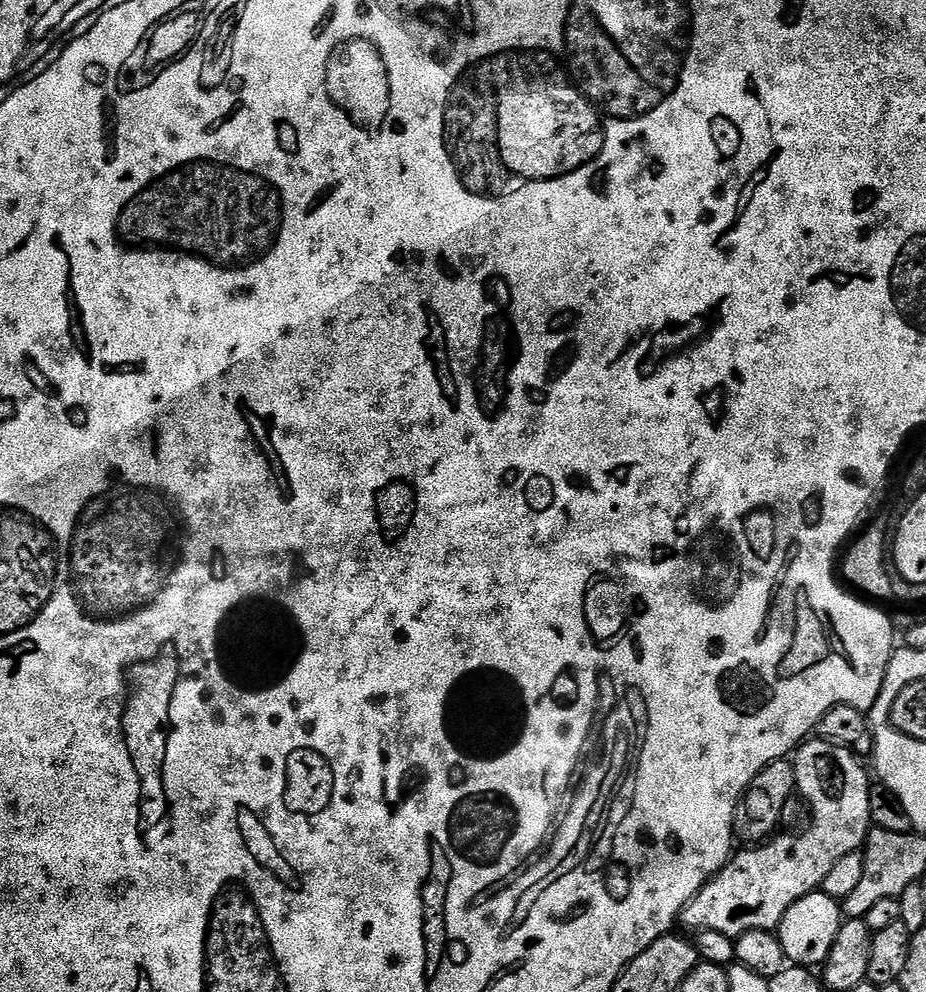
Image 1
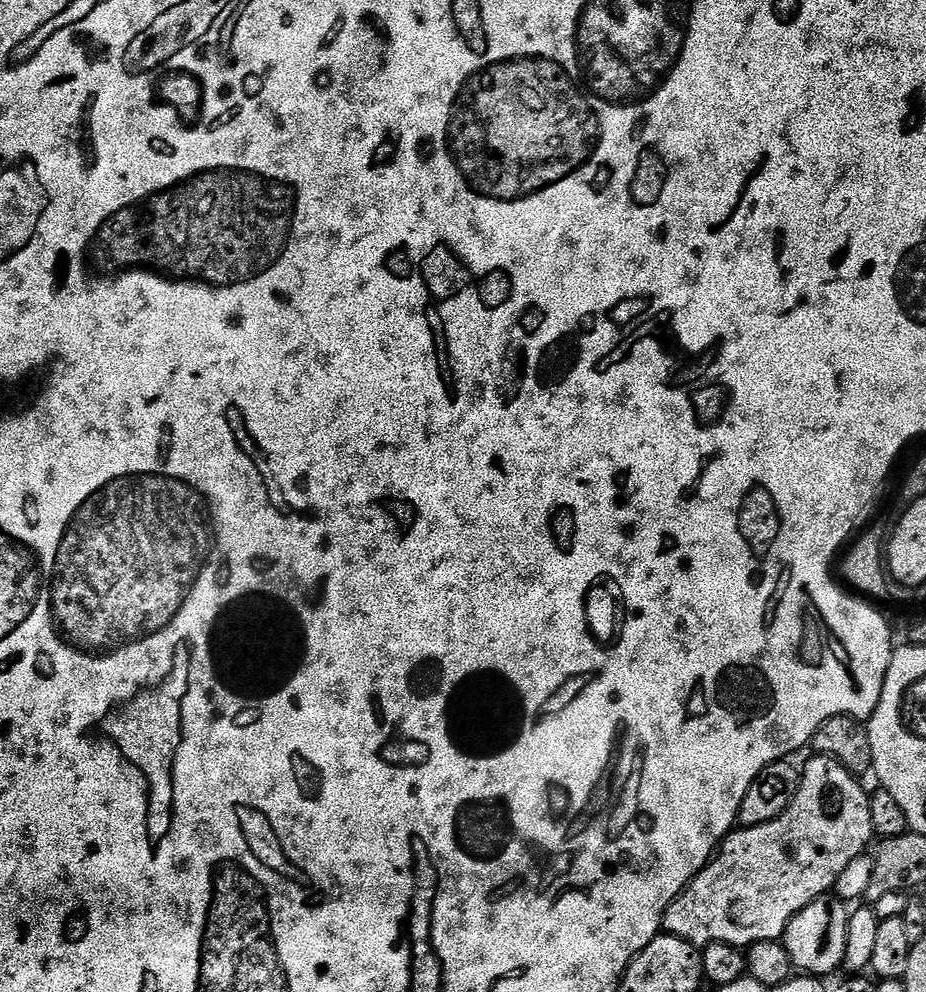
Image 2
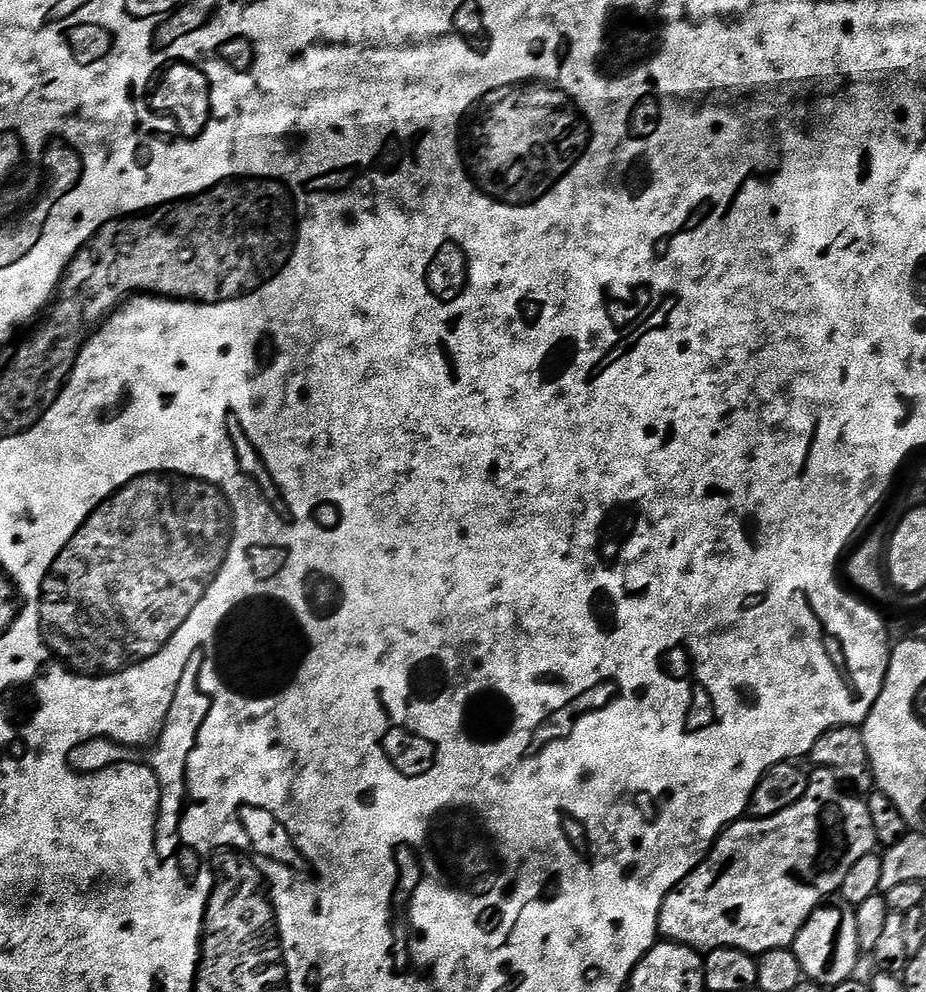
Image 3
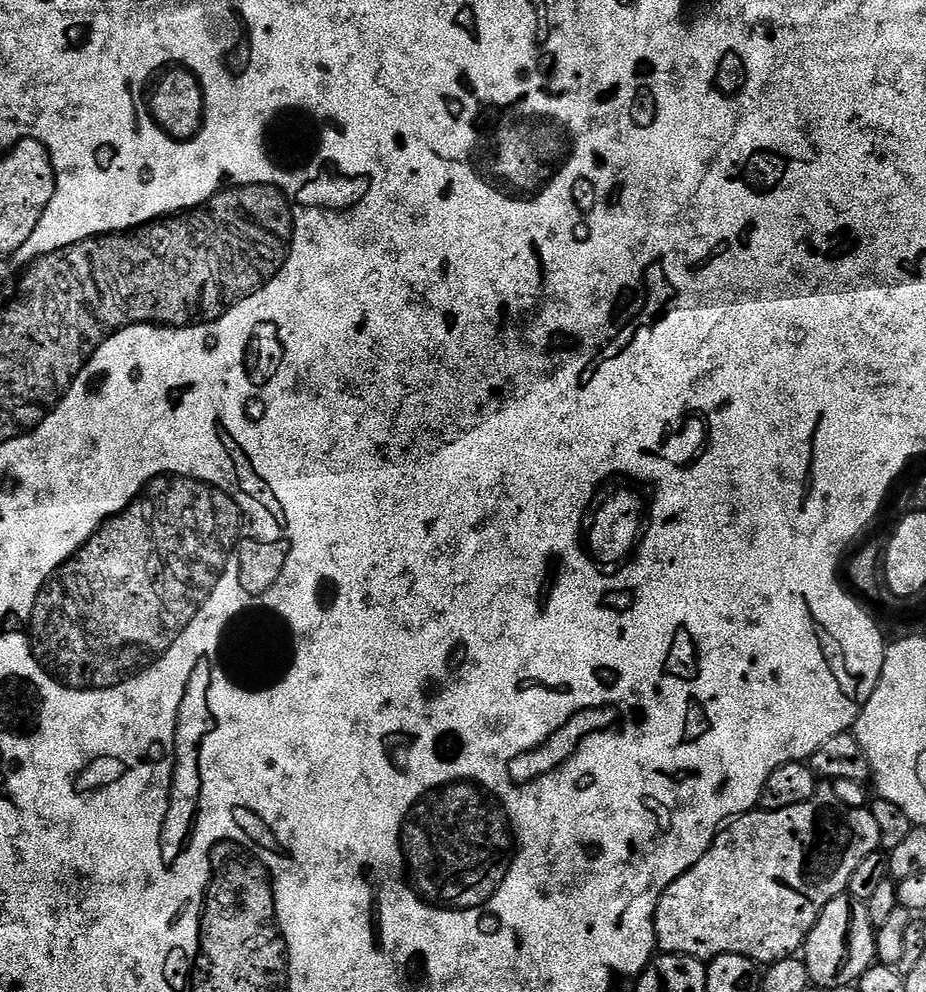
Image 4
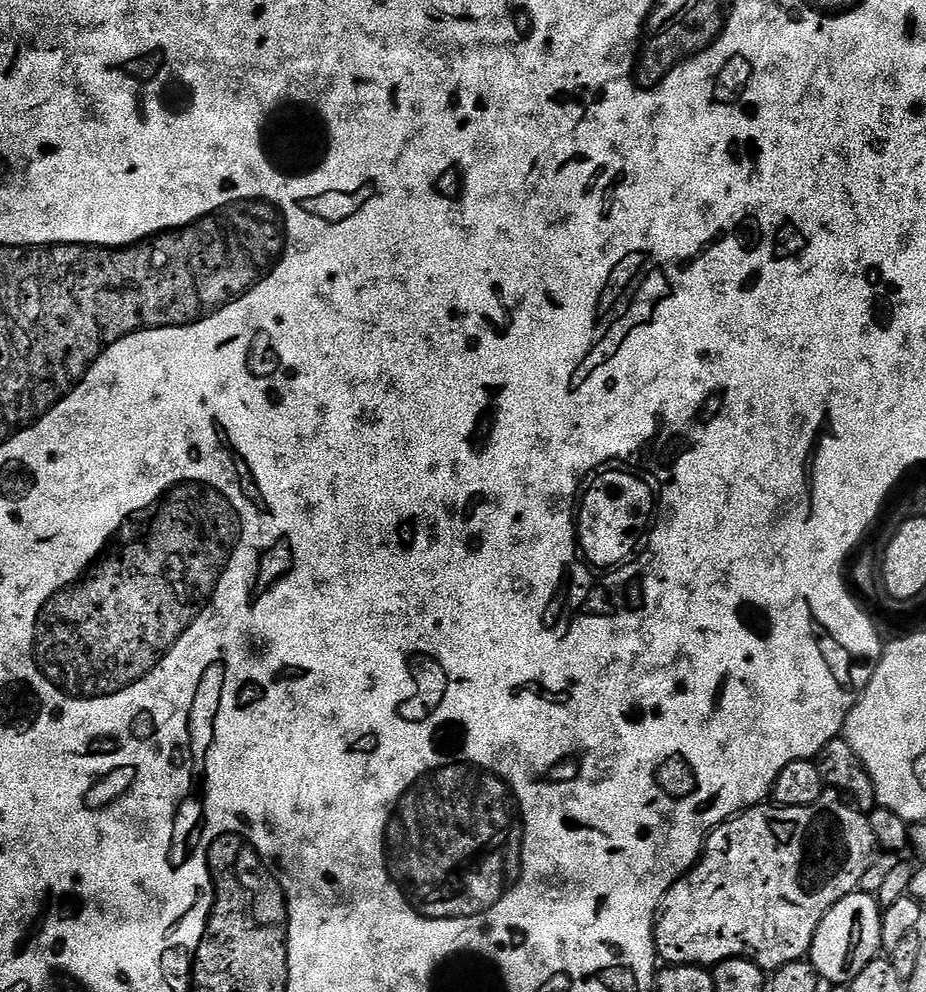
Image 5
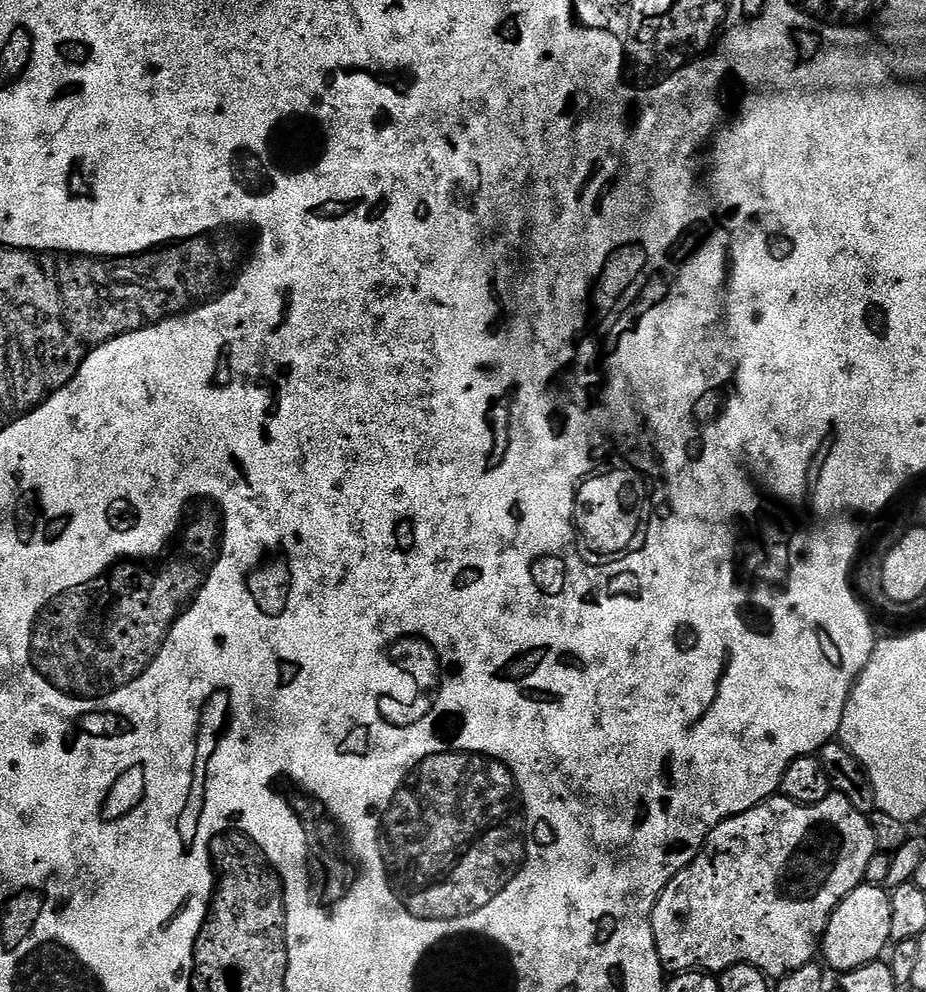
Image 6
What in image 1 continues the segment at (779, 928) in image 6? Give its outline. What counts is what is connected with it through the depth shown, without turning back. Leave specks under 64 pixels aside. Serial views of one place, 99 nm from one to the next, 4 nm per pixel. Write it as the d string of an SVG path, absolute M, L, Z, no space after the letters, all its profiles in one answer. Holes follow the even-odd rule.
M809 738L796 749L794 753L794 763L796 766L796 792L801 796L806 803L812 807L812 821L809 822L808 828L804 828L801 832L792 832L789 836L780 836L776 834L767 842L761 843L759 846L748 846L743 850L745 852L737 851L729 860L728 865L722 869L717 876L713 876L711 880L705 884L704 889L699 892L692 901L687 904L680 912L679 923L685 924L686 927L692 928L696 932L705 932L706 930L718 930L718 934L726 934L730 937L741 936L746 934L746 930L766 930L771 932L779 929L782 918L786 914L786 910L798 902L798 898L802 898L806 894L817 891L823 885L826 874L830 874L830 869L841 858L846 858L846 854L854 854L863 849L864 843L868 841L868 833L872 831L874 825L870 818L870 794L868 793L870 787L870 779L868 780L868 772L863 768L861 757L856 756L850 750L846 750L842 746L834 746L830 742L821 740L819 738Z

